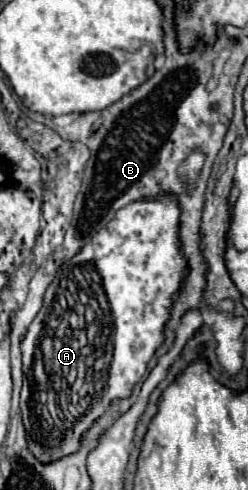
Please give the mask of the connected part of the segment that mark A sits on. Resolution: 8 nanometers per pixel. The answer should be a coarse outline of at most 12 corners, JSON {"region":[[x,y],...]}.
{"region":[[173,193],[71,257],[21,341],[27,449],[77,453],[189,275]]}

